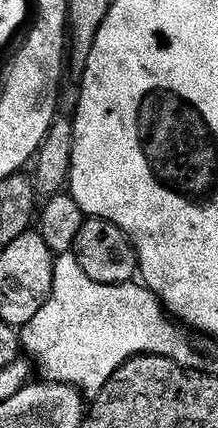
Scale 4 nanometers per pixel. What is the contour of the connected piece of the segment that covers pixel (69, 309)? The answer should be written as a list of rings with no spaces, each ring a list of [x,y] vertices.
[[[70,253],[56,256],[53,265],[53,292],[50,293],[43,309],[39,309],[39,313],[31,317],[29,325],[20,328],[20,346],[26,352],[30,351],[28,354],[35,360],[36,370],[42,380],[66,383],[69,387],[80,389],[86,396],[96,397],[103,385],[107,385],[109,378],[128,359],[137,355],[162,355],[174,359],[180,367],[200,368],[201,359],[197,356],[196,349],[172,325],[174,326],[163,314],[163,308],[157,302],[156,295],[148,287],[137,281],[119,285],[99,285],[99,281],[91,281],[91,277],[83,273],[76,254]]]

